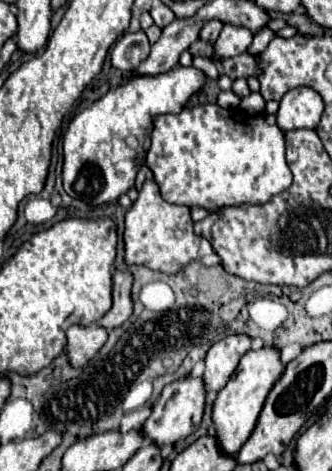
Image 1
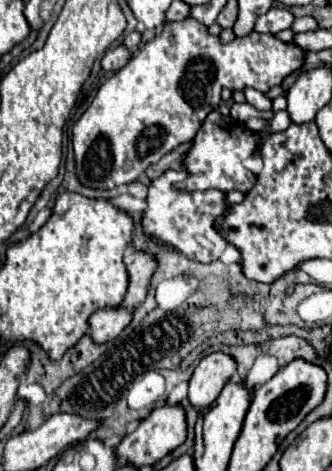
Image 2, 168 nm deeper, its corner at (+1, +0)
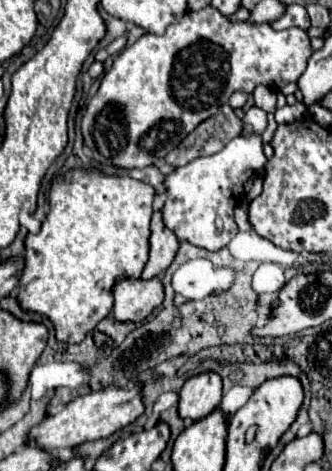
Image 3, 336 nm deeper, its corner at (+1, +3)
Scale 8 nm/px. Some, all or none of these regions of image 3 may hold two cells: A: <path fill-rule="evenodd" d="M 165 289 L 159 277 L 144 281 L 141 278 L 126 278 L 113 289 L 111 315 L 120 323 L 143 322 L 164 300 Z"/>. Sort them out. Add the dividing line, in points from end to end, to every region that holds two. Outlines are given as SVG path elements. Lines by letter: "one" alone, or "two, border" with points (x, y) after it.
A: one

